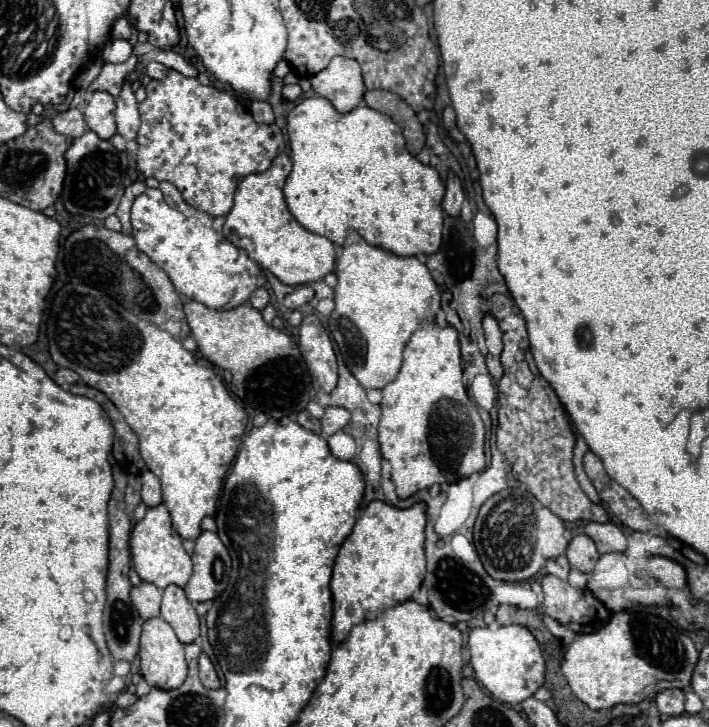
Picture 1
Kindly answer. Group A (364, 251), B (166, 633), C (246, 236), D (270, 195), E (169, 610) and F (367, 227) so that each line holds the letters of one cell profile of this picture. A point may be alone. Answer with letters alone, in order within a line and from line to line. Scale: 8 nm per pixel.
A
B
C D
E
F

